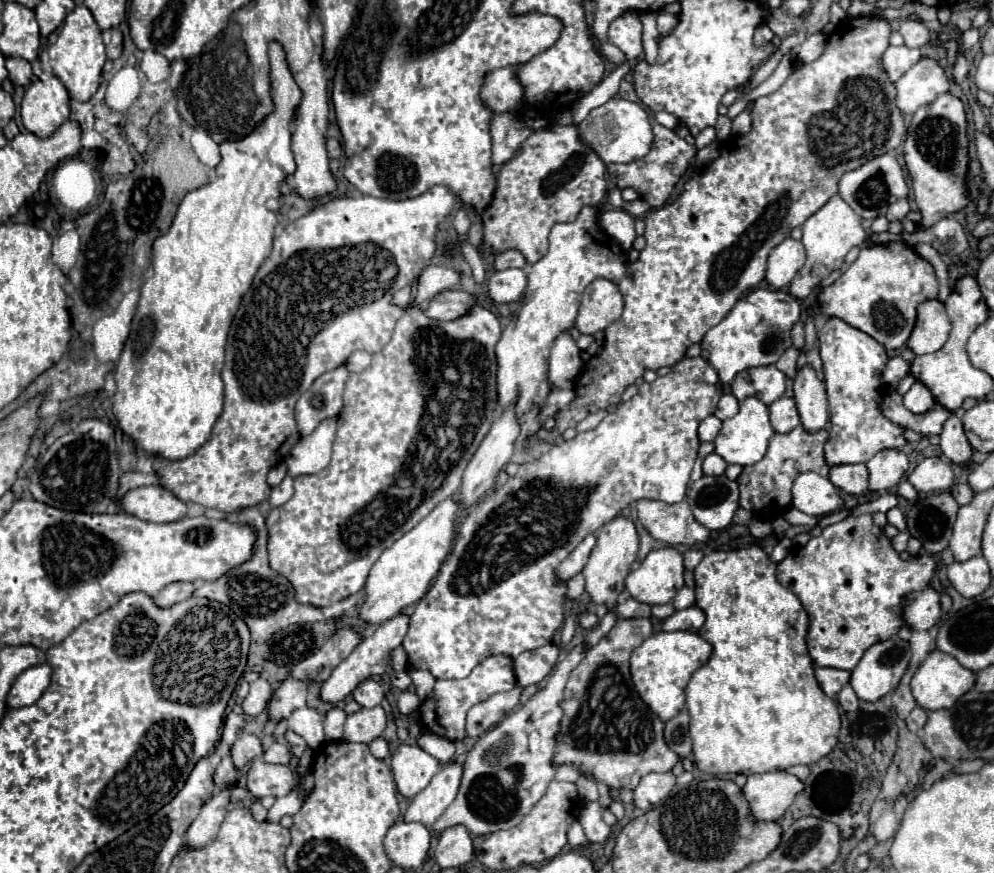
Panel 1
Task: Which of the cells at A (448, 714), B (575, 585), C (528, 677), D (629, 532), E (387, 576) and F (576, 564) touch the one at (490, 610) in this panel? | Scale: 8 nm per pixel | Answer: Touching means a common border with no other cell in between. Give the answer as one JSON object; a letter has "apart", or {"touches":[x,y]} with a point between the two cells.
{"A":{"touches":[475,666]},"B":{"touches":[567,589]},"C":{"touches":[533,649]},"D":{"touches":[606,523]},"E":{"touches":[441,564]},"F":{"touches":[569,554]}}

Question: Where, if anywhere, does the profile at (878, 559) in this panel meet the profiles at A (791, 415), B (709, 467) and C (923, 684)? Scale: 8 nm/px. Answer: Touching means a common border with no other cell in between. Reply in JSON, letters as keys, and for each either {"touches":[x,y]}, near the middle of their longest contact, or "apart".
{"A":"apart","B":"apart","C":"apart"}

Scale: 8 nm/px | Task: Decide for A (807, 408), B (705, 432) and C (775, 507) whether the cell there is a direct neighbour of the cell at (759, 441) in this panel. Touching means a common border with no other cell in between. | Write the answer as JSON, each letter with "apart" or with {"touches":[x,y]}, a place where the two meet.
{"A":"apart","B":{"touches":[718,431]},"C":{"touches":[764,455]}}

